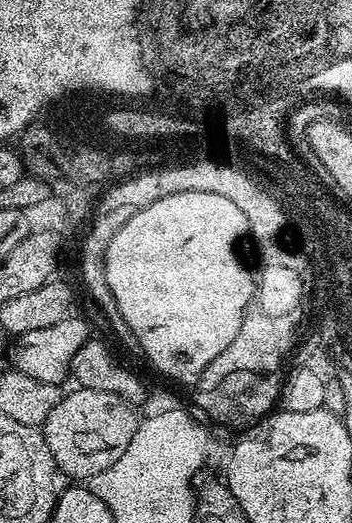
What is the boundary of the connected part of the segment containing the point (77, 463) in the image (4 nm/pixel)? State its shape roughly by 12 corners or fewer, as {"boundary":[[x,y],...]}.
{"boundary":[[74,387],[40,426],[57,472],[89,479],[128,451],[140,417]]}

